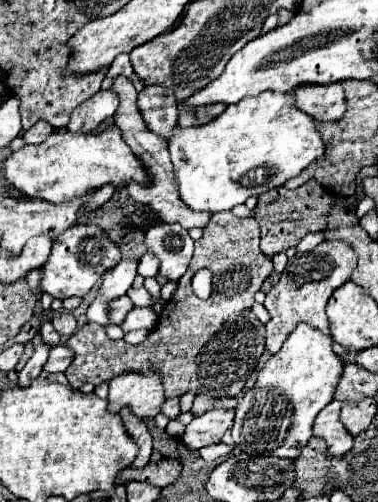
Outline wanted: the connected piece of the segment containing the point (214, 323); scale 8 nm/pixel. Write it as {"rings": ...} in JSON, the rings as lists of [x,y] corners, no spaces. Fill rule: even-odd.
{"rings":[[[232,211],[214,213],[204,227],[204,237],[196,241],[194,257],[186,275],[178,281],[178,291],[166,303],[148,341],[142,345],[112,341],[102,325],[88,323],[66,341],[66,347],[74,353],[74,361],[64,375],[72,389],[80,389],[84,383],[100,385],[124,371],[160,371],[166,399],[184,395],[186,391],[210,397],[236,397],[264,351],[264,325],[250,309],[256,291],[260,291],[272,271],[272,259],[260,251],[260,227],[256,219],[240,219]],[[204,267],[214,271],[214,293],[206,301],[198,299],[190,285],[194,273]]]}

